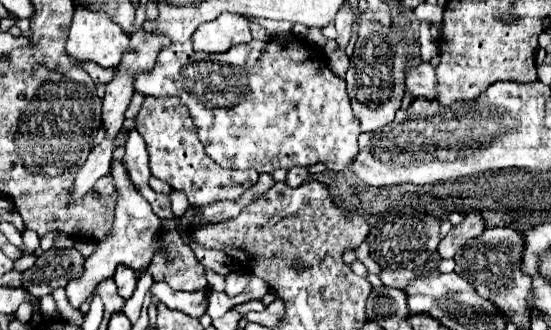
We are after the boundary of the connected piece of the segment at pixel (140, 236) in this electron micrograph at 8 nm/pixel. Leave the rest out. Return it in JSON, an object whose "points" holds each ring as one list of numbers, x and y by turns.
{"points":[[113,162,113,170,111,170,113,178,115,178,115,184,117,184,117,190,119,190,119,200,117,200,117,208,115,208,115,222,113,222,113,228,111,232,95,244,95,250,93,254,87,258,85,262,85,272,81,278,77,280,71,280,67,286,65,286,65,294,67,294,67,300,73,308,79,310,79,306,93,294,95,286,105,280,105,278,111,278,115,268,119,264,125,264,129,268,133,268,135,272,141,272,147,268,147,264,153,260,155,252,161,248,161,242,159,242,159,236,163,232,163,224,159,222,159,218,153,214,149,202,133,188,133,182,127,174,127,170,121,166,121,162]]}

